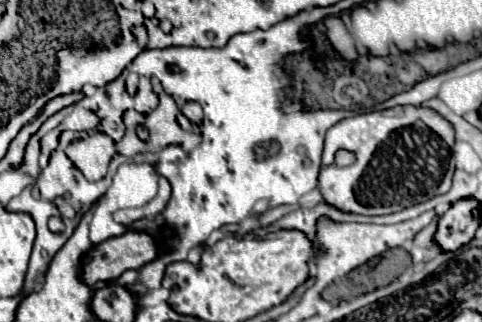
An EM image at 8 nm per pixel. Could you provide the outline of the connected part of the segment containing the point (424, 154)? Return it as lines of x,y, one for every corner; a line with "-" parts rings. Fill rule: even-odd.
394,106
344,118
326,132
320,168
320,192
328,204
356,214
392,214
412,204
446,194
452,186
454,128
432,108
-
346,148
356,152
356,162
346,168
330,164
334,152

